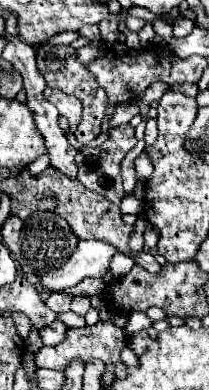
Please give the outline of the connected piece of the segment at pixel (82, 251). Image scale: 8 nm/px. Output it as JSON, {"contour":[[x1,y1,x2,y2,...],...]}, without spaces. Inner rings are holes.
{"contour":[[81,241,63,267,41,277,41,285,53,293,75,287,85,277,103,277,103,273,109,271,109,259,115,253,117,249,105,241]]}

